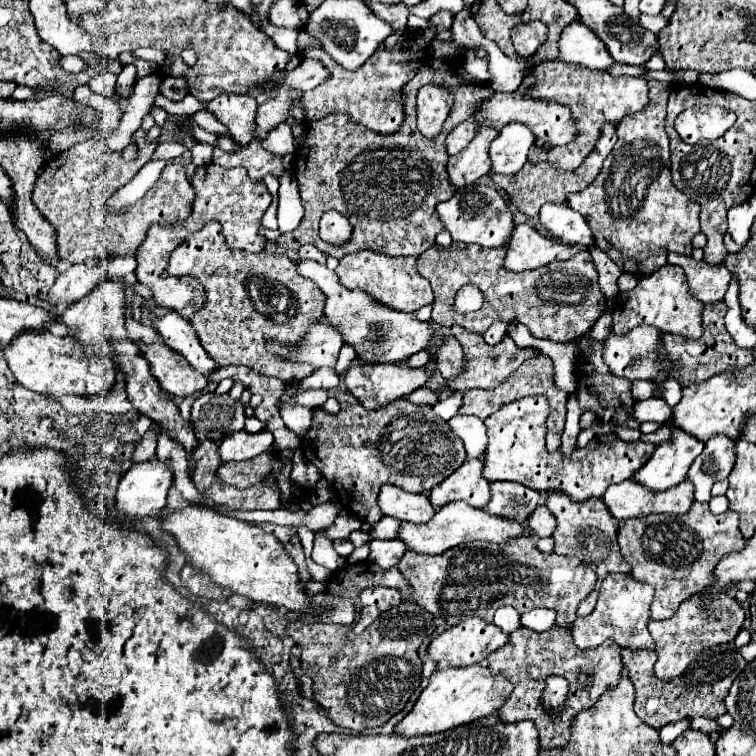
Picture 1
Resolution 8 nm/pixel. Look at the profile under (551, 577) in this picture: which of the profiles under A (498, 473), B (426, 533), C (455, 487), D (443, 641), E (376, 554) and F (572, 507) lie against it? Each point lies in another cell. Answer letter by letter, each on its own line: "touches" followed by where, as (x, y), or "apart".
A: apart
B: touches (464, 544)
C: apart
D: touches (469, 617)
E: touches (400, 558)
F: touches (580, 561)

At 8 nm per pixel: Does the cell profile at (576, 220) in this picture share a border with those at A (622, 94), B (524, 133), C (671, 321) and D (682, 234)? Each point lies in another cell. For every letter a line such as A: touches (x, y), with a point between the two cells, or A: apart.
A: apart
B: apart
C: apart
D: touches (584, 219)

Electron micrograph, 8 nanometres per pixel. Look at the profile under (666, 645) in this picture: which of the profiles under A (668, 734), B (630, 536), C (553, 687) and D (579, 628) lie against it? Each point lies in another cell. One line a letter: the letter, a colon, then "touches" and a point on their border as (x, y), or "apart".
A: apart
B: touches (677, 609)
C: apart
D: touches (651, 635)

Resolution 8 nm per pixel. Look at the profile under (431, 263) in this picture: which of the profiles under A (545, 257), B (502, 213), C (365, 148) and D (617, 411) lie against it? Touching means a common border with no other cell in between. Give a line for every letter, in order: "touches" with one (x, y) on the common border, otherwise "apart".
A: touches (535, 267)
B: touches (477, 245)
C: touches (426, 249)
D: touches (580, 336)

